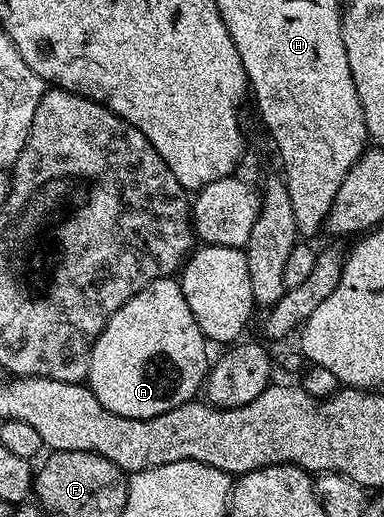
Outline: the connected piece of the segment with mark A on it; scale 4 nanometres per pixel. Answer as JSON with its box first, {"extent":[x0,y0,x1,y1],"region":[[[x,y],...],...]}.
{"extent":[86,277,208,419],"region":[[[161,277],[132,295],[132,299],[128,299],[128,303],[121,305],[108,319],[90,352],[86,381],[96,399],[100,399],[108,411],[128,419],[152,419],[199,396],[208,372],[206,348],[208,342],[184,299],[181,284],[174,277]]]}

